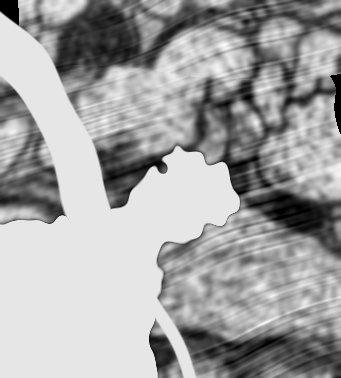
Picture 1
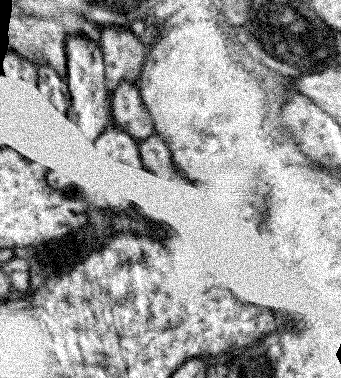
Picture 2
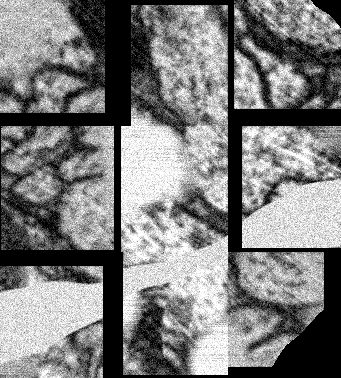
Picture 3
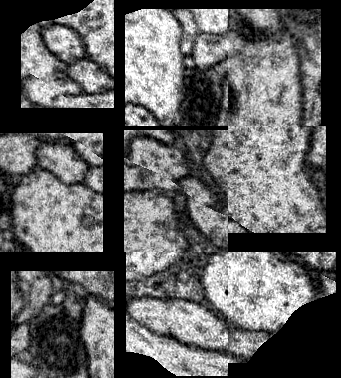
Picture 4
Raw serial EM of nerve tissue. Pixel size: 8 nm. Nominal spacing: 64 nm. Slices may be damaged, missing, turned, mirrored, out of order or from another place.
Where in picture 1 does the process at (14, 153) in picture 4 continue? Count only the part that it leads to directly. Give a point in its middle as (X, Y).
(276, 39)

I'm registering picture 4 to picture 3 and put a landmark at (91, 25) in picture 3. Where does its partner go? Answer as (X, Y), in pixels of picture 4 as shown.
(191, 95)

